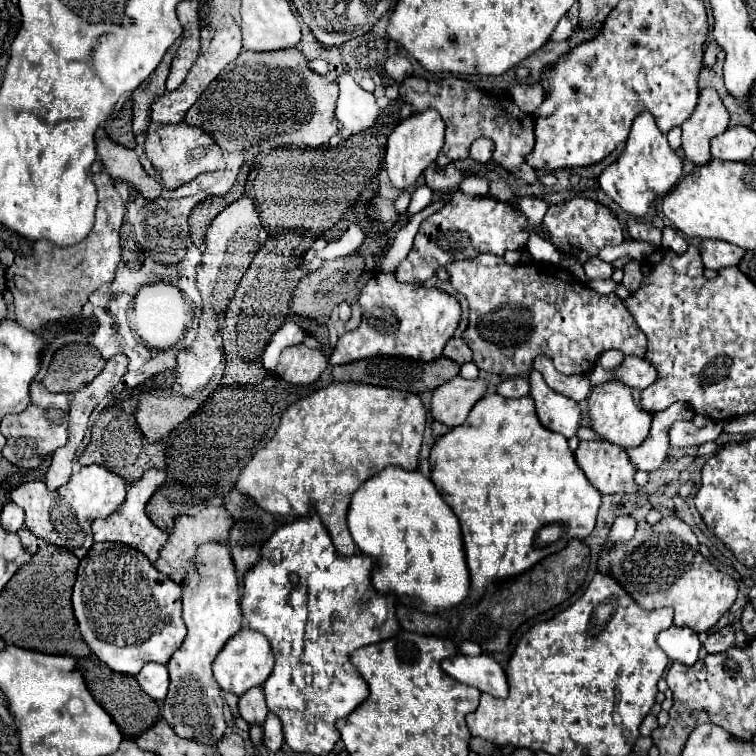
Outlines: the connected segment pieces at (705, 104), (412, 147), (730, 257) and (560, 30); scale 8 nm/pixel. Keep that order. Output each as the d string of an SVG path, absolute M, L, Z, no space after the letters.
M713 88L701 90L699 102L683 128L683 152L687 160L703 166L711 160L709 142L729 128L729 112Z
M425 110L421 114L411 114L389 134L387 148L385 148L385 170L389 174L391 184L397 190L405 192L415 186L415 182L425 172L425 168L435 162L443 146L443 136L445 136L445 124L441 116L437 114L437 110Z
M703 240L699 250L701 250L705 268L711 268L711 270L723 270L729 266L737 266L745 254L743 248L737 248L735 244L723 242L723 240Z
M563 18L563 20L557 24L555 32L551 34L551 40L553 40L553 42L561 42L561 40L567 40L567 38L571 36L571 30L573 30L571 22L569 22L567 18Z

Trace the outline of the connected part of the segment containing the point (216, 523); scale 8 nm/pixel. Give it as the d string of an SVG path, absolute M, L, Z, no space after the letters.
M209 506L205 510L201 510L199 514L195 516L181 516L175 520L175 528L173 532L169 534L169 542L163 546L161 550L161 556L159 560L155 562L155 568L163 574L167 574L173 582L181 584L185 580L185 574L189 572L191 568L191 562L197 554L197 548L201 544L207 544L207 542L219 542L223 544L227 538L229 538L229 530L235 526L235 518L231 514L225 512L223 506L215 508L215 506Z

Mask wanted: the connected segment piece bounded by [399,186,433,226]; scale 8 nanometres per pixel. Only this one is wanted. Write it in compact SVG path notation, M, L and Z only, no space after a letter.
M417 186L411 194L411 204L407 208L407 212L403 216L399 216L399 224L405 226L409 222L409 218L417 212L421 212L425 206L429 206L433 200L433 190L429 186Z

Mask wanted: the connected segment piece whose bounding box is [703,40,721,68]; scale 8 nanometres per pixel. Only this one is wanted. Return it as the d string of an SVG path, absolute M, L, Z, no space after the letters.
M709 42L709 46L707 46L707 50L705 50L705 58L703 58L703 66L705 68L711 68L713 64L715 64L715 60L717 60L717 54L719 54L719 46L717 46L717 42Z

